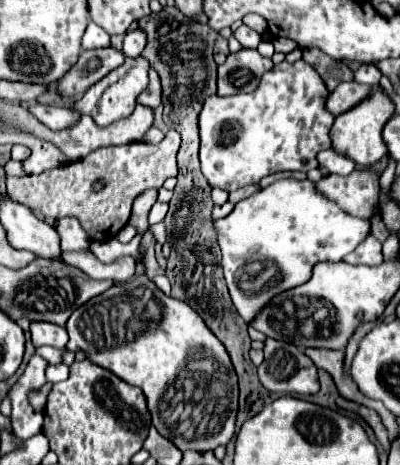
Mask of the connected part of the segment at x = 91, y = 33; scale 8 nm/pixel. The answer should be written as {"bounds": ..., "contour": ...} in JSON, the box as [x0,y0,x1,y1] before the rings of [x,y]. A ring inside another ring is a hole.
{"bounds":[83,23,111,49],"contour":[[[89,23],[87,25],[87,31],[85,31],[85,35],[83,35],[83,49],[103,49],[103,47],[109,47],[111,45],[111,41],[109,41],[109,33],[103,29],[103,27],[99,27],[97,23]]]}

